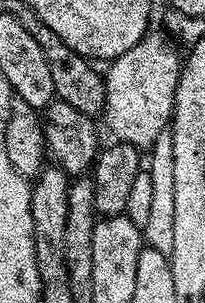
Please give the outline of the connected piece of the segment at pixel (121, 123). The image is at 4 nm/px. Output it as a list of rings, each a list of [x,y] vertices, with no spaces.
[[[165,43],[163,50],[140,44],[129,48],[120,58],[114,59],[105,70],[107,91],[102,117],[107,118],[112,139],[136,146],[140,152],[150,151],[157,136],[169,128],[175,112],[175,93],[179,83],[181,54],[175,51],[176,43]]]

